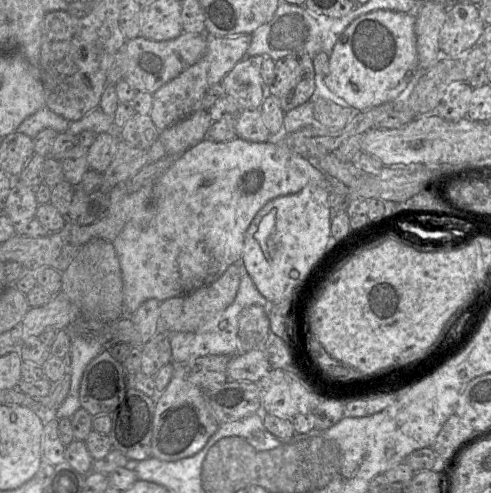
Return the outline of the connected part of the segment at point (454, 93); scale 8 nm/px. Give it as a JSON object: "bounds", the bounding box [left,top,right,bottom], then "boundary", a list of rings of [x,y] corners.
{"bounds":[435,81,473,121],"boundary":[[[465,81],[451,84],[435,113],[448,121],[458,121],[467,117],[473,88]]]}

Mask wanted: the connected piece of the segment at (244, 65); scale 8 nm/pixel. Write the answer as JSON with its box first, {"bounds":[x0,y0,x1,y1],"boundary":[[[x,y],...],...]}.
{"bounds":[222,56,268,109],"boundary":[[[246,56],[222,79],[227,95],[233,97],[242,109],[260,109],[268,93],[261,78],[264,56]]]}

